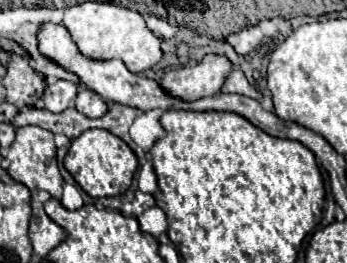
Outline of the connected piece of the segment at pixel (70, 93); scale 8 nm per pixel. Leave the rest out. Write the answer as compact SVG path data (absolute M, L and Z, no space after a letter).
M51 81L43 93L45 107L51 113L61 113L67 107L73 105L73 99L77 97L77 85L71 81Z

